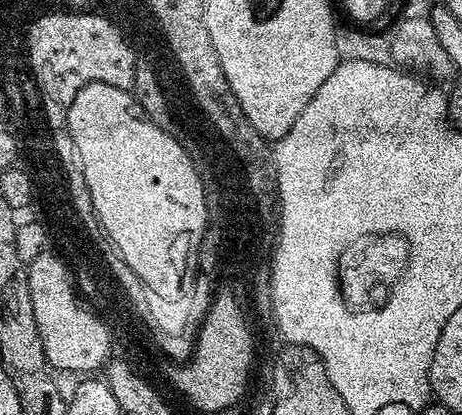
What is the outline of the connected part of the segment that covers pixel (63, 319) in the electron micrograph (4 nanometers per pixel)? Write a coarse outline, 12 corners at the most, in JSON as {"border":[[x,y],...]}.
{"border":[[42,252],[27,269],[50,366],[98,366],[105,330],[70,267]]}

